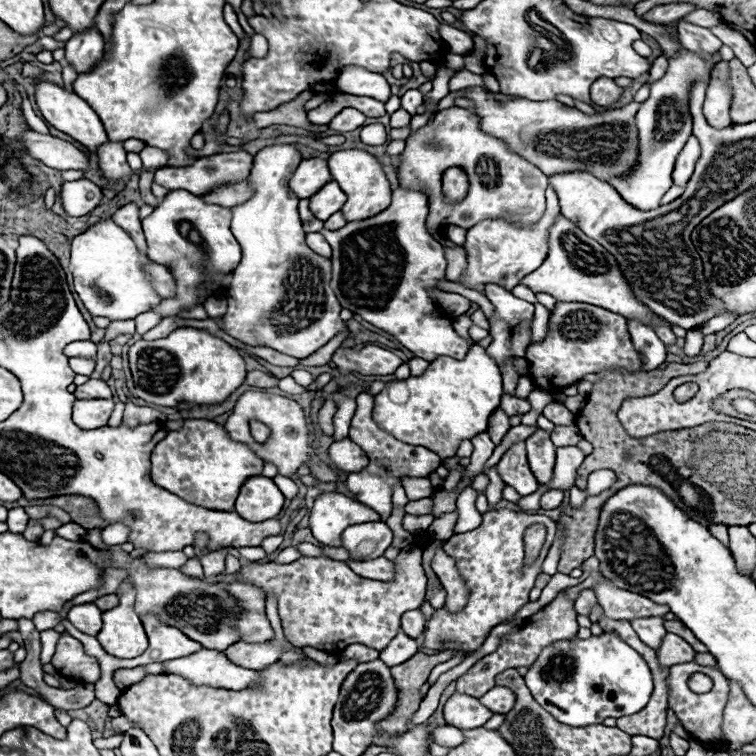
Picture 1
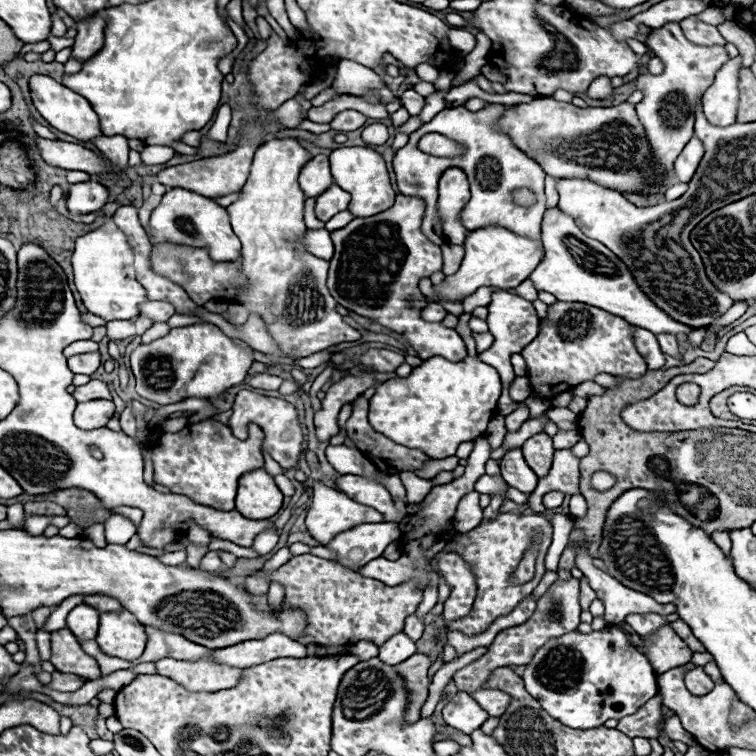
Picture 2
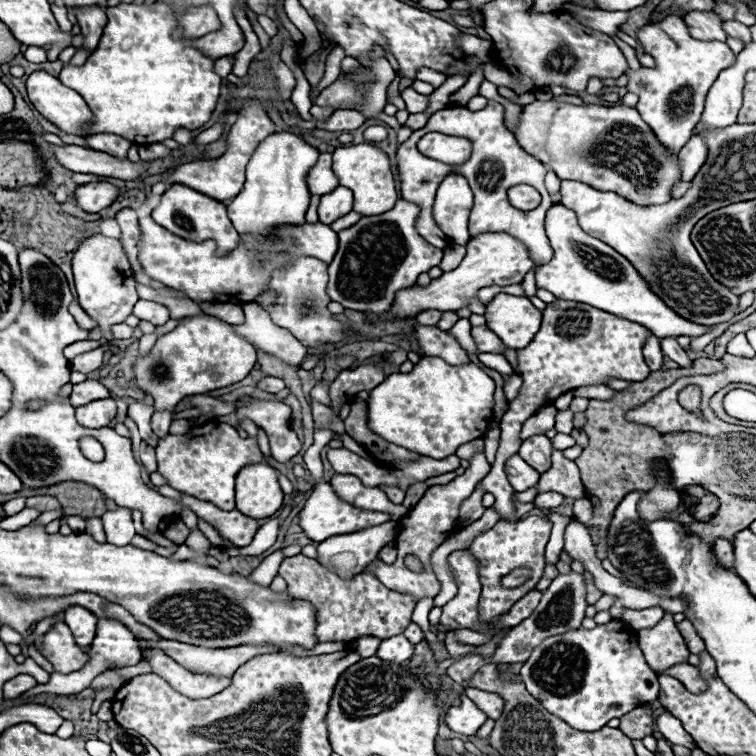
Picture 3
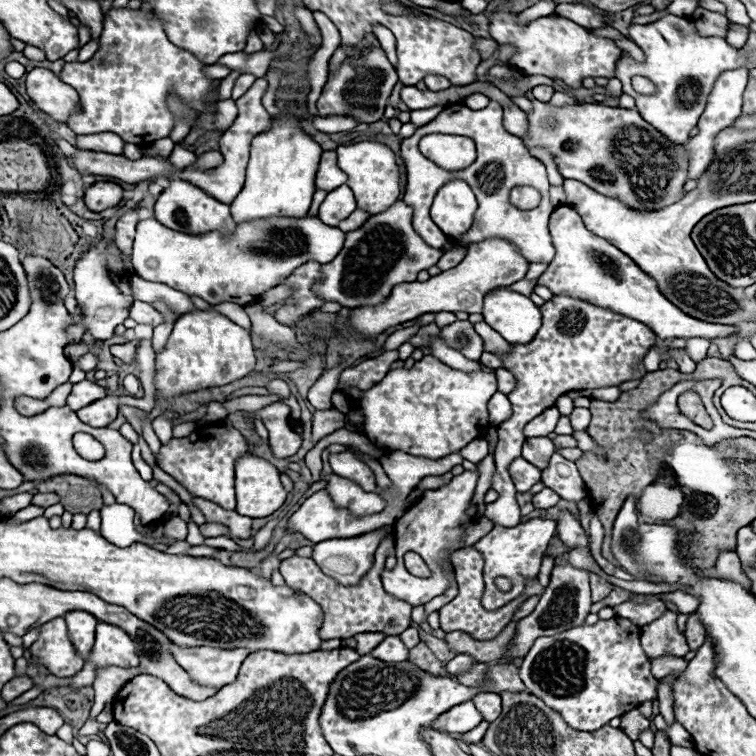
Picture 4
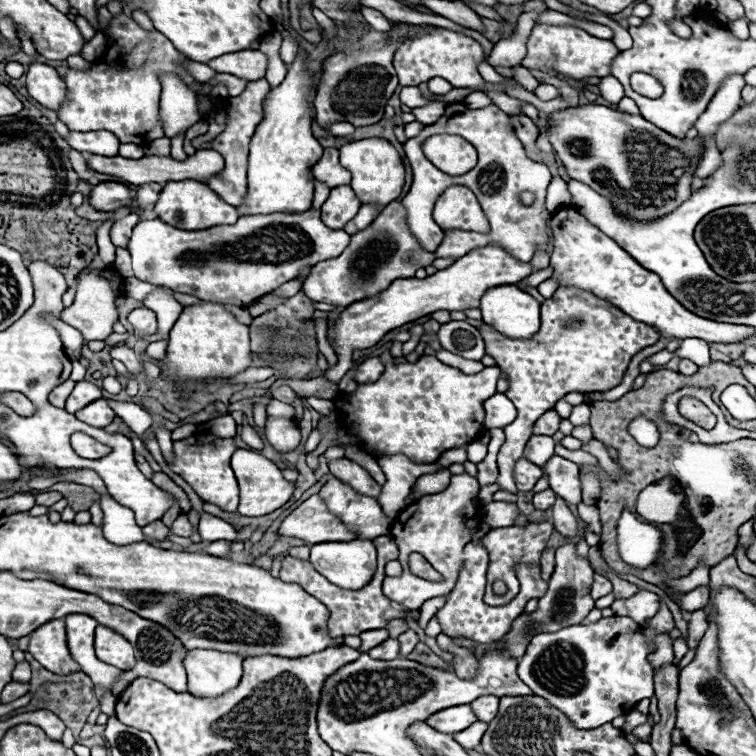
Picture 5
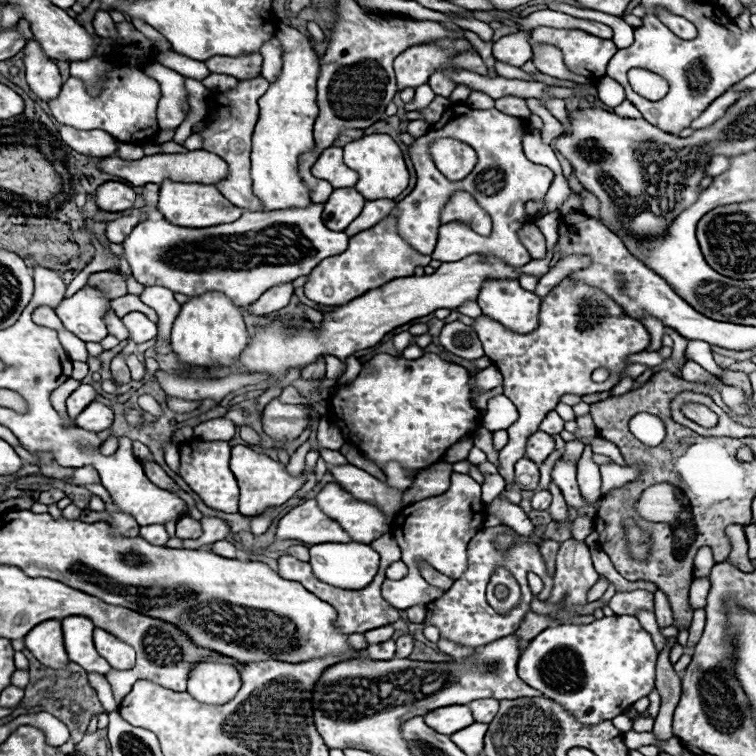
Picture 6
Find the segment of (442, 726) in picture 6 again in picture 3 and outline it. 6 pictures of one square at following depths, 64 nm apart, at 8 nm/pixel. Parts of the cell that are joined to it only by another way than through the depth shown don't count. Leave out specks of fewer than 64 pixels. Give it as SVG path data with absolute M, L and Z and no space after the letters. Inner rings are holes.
M462 696L456 706L450 706L446 710L444 722L454 732L460 732L464 736L474 736L476 730L480 730L480 726L486 722L486 718L488 716L470 698Z

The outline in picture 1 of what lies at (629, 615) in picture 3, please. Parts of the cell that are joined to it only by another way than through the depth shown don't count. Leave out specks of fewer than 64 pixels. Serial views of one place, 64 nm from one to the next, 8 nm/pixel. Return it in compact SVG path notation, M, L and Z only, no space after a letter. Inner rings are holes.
M636 618L636 620L630 620L636 634L640 636L640 640L650 646L650 648L660 648L660 642L666 634L664 626L662 626L662 618Z

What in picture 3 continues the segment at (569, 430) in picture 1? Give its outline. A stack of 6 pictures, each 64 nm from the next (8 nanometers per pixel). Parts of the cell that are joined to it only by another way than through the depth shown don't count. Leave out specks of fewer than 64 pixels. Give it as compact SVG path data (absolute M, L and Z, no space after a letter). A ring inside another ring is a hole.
M556 434L552 438L552 444L556 450L566 450L566 448L572 448L576 444L576 440L570 434Z

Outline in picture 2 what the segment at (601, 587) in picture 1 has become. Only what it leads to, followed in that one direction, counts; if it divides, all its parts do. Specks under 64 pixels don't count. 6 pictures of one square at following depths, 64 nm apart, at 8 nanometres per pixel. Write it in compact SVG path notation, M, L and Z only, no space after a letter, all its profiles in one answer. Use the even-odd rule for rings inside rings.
M584 548L578 550L576 566L584 572L592 590L596 590L598 598L604 602L604 606L606 606L604 618L608 622L624 622L626 616L630 616L630 614L654 612L654 614L668 616L668 614L676 612L676 606L672 606L672 604L658 604L654 598L648 598L636 590L628 590L626 586L620 586L620 582L616 582L616 578L608 576L606 572L598 570L592 564L592 556L588 556L588 552Z

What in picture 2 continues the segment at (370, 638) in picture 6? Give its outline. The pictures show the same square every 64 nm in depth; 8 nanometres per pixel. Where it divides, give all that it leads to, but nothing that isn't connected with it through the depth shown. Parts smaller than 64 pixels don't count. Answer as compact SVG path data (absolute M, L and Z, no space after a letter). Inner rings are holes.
M356 642L348 648L348 654L350 656L358 656L362 662L364 660L370 660L370 658L376 658L378 654L378 648L374 644L368 644L368 642Z

